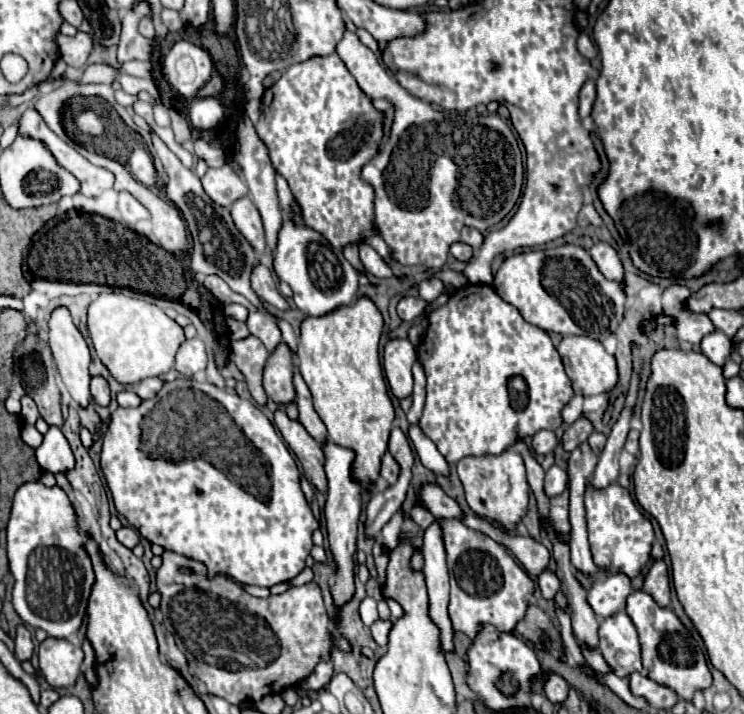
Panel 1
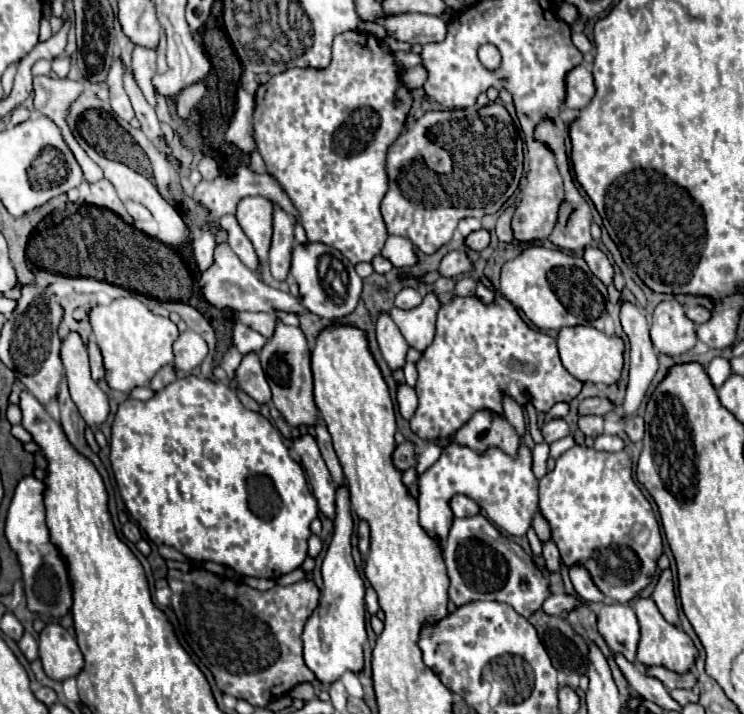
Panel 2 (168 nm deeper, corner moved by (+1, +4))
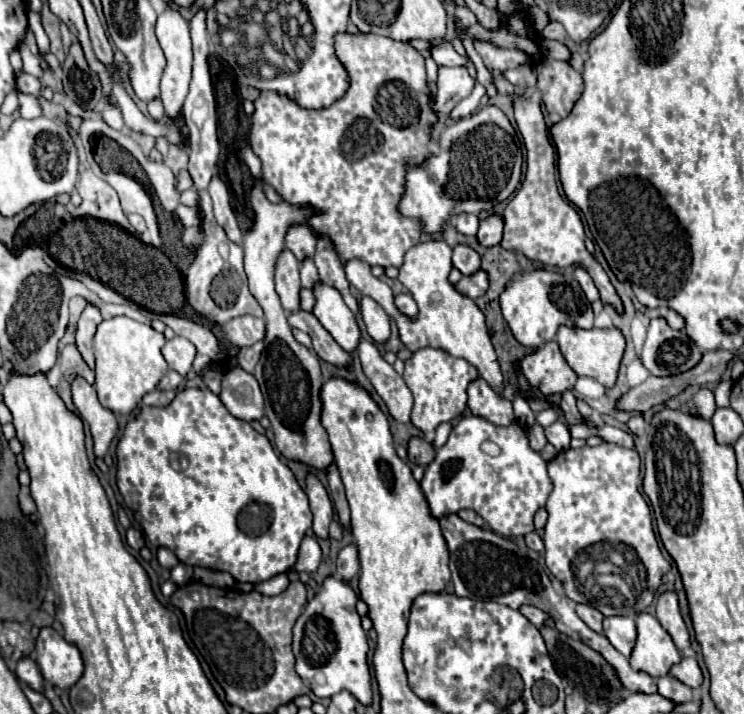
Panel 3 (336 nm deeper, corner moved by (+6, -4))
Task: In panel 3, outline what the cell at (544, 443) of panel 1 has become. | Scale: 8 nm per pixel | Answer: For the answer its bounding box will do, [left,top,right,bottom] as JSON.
[545,422,571,452]

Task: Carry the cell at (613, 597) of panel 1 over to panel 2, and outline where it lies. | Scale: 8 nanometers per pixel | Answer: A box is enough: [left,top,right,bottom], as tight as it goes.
[542,592,584,616]

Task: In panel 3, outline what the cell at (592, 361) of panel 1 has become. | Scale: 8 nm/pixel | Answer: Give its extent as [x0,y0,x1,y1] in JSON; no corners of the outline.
[557,328,625,388]

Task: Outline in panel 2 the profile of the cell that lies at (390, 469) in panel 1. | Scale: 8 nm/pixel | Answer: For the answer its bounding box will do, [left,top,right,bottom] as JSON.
[392,442,416,472]

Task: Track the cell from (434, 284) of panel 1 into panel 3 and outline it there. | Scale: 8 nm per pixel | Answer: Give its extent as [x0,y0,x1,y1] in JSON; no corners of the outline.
[453,246,481,276]

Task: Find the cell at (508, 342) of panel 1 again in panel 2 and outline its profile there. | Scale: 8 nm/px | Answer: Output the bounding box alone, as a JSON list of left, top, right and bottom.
[410,296,582,442]

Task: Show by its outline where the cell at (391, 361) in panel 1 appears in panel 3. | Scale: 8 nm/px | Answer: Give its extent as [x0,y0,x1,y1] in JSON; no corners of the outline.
[359,296,391,344]

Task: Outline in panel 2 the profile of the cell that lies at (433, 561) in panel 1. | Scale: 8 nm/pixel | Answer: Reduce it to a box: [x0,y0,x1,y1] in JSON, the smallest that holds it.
[418,442,538,548]

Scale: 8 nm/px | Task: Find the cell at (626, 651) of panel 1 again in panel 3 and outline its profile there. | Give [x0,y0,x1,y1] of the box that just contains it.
[603,616,635,656]

